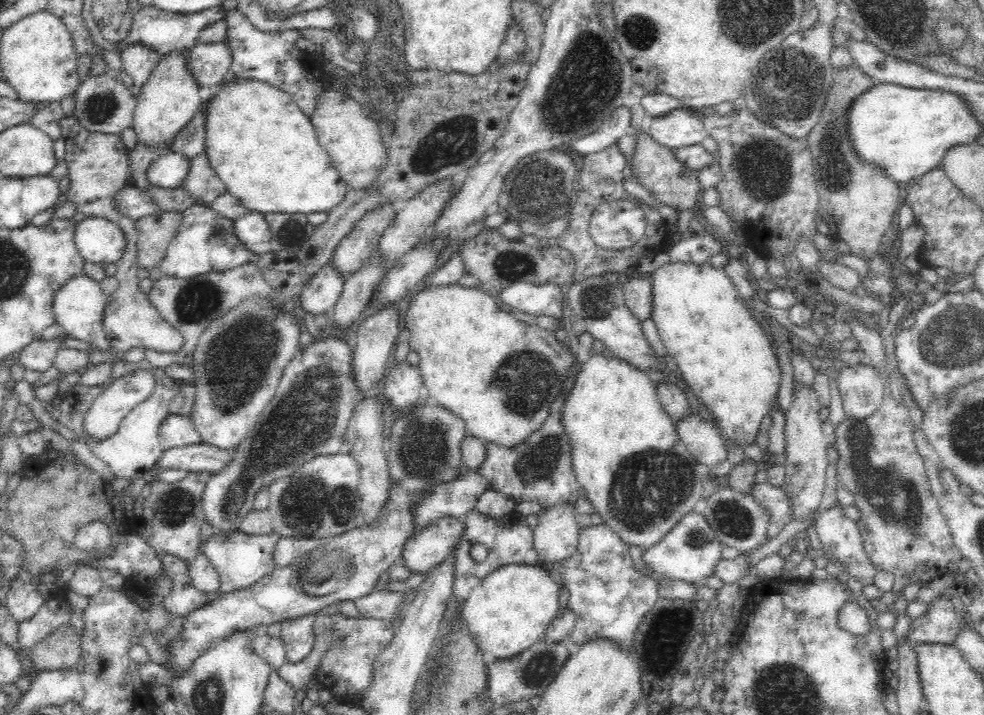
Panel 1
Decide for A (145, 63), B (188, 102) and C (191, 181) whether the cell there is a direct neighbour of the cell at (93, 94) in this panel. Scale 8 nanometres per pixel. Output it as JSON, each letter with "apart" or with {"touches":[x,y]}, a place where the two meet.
{"A":{"touches":[125,85]},"B":{"touches":[133,111]},"C":"apart"}

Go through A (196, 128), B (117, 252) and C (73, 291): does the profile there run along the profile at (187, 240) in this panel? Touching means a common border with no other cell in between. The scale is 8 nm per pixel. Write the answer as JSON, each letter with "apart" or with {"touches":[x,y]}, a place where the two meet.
{"A":"apart","B":"apart","C":"apart"}

